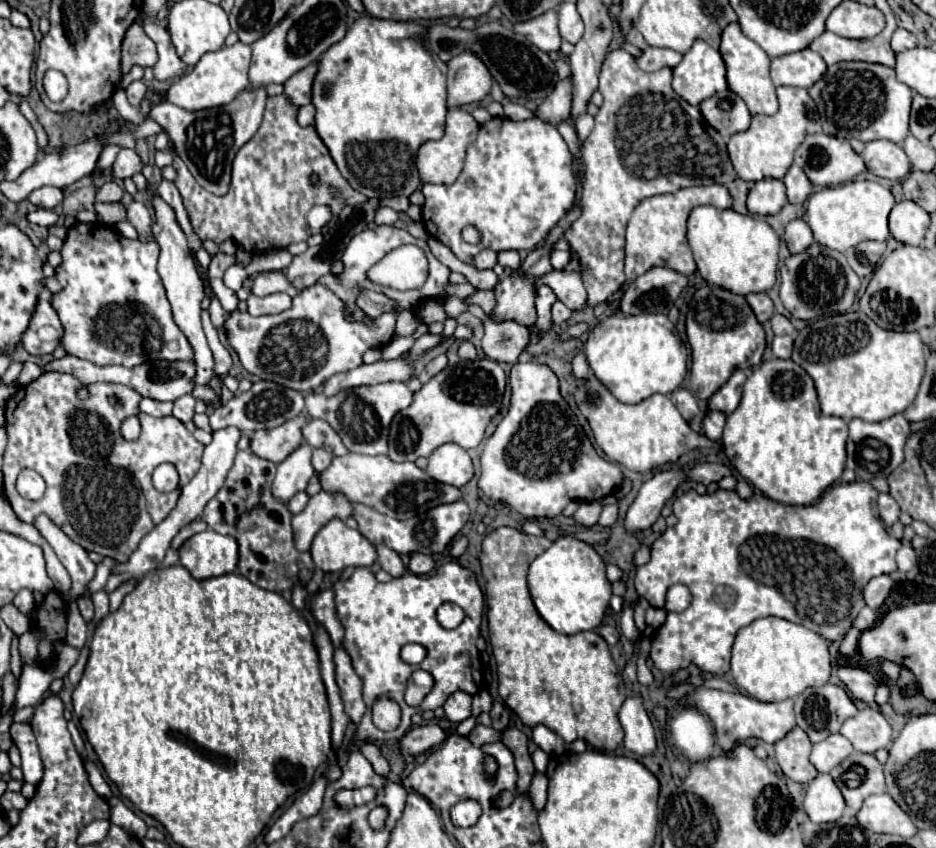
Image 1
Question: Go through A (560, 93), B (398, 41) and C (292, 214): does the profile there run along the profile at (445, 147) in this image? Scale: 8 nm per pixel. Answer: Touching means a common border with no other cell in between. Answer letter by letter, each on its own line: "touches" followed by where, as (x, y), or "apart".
A: apart
B: touches (426, 142)
C: apart

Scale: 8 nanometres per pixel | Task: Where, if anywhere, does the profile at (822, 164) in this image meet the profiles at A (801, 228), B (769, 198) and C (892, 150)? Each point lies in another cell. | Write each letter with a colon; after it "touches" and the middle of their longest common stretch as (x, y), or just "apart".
A: apart
B: apart
C: touches (863, 161)

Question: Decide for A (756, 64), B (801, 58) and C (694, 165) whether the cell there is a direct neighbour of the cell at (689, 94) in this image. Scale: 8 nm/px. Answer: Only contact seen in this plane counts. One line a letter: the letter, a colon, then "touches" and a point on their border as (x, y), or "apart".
A: touches (725, 68)
B: apart
C: touches (679, 94)

